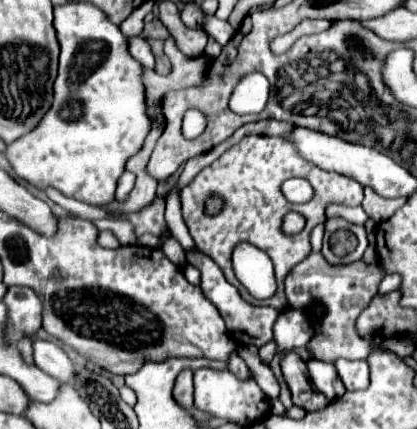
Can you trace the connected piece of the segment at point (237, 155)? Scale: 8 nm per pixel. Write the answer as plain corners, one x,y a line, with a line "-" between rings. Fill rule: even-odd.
246,136
240,144
226,150
216,162
206,166
186,188
180,190
180,202
182,202
182,216
196,242
196,248
210,256
224,272
226,280
234,284
240,292
240,296
256,306
272,306
276,310
286,308
286,296
284,296
284,278
286,274
312,252
310,246
310,232
314,226
326,222
326,208
330,204
342,204
342,206
358,206
364,198
363,186
354,178
335,174
335,172
321,171
320,168
300,158
296,148
288,140
281,137
270,136
-
289,178
306,178
312,188
314,196
306,204
292,204
280,194
280,186
-
210,194
218,194
224,198
224,208
218,216
204,214
204,200
-
288,212
298,212
306,218
306,226
298,234
286,234
282,230
282,220
-
240,242
254,244
256,248
268,252
268,256
274,262
276,270
276,282
278,290
268,300
256,300
252,298
246,288
234,280
232,270
232,252

